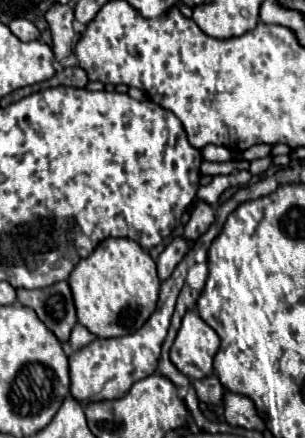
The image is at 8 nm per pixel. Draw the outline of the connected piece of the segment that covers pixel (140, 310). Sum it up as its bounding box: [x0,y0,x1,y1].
[68,238,160,338]

